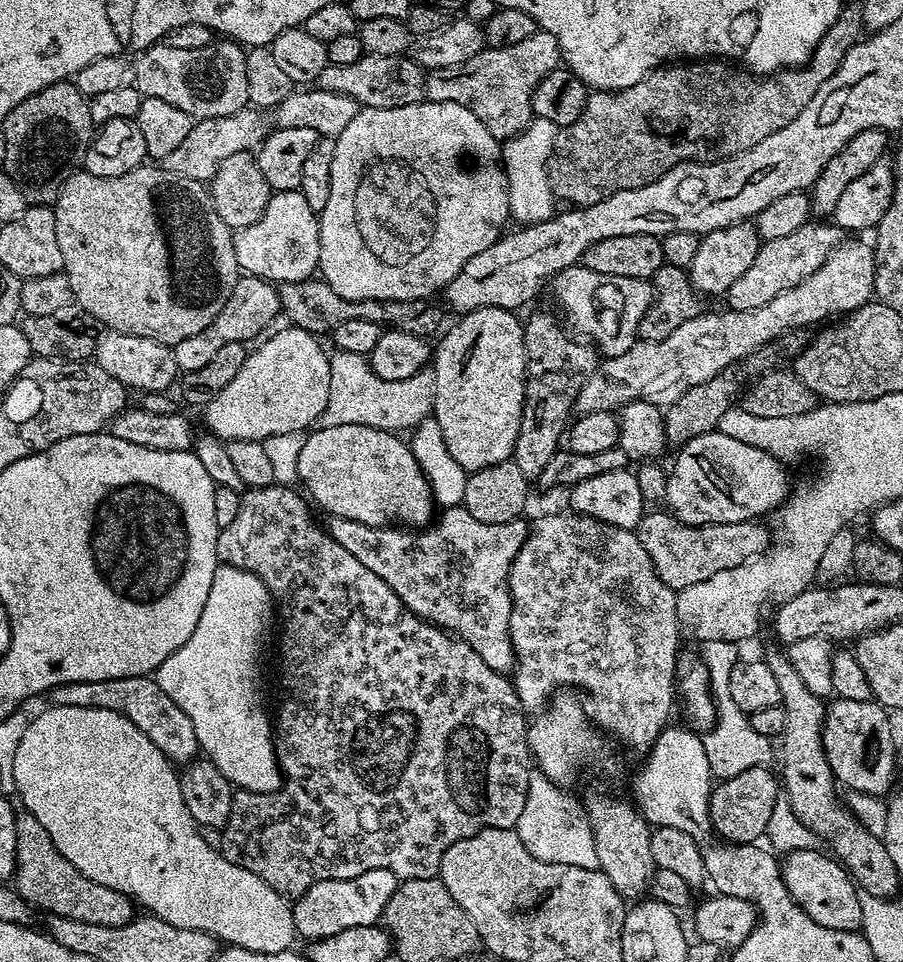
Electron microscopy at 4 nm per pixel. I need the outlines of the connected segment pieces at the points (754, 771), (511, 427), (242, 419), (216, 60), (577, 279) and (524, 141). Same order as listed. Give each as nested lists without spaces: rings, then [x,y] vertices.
[[[756,765],[752,769],[742,770],[741,773],[735,774],[734,777],[721,779],[713,787],[712,796],[708,799],[708,817],[712,823],[713,833],[721,841],[729,844],[754,844],[767,833],[768,823],[770,822],[772,812],[774,812],[774,806],[780,792],[779,785],[778,788],[776,786],[776,780],[778,784],[777,773],[775,776],[771,770],[771,767]]]
[[[506,308],[465,312],[448,333],[439,337],[440,345],[434,348],[434,419],[442,430],[446,450],[469,474],[512,459],[522,422],[524,378],[528,371],[524,326],[521,317],[516,316],[515,311]]]
[[[290,327],[249,351],[234,382],[218,398],[203,405],[207,431],[225,442],[263,442],[268,436],[311,429],[330,398],[330,356],[316,340],[319,339],[313,333]]]
[[[216,38],[198,50],[178,50],[166,42],[154,44],[135,57],[134,86],[141,97],[162,99],[184,110],[193,121],[235,116],[249,107],[244,53],[241,45],[227,38]]]
[[[583,263],[573,264],[552,277],[551,288],[557,306],[564,311],[563,319],[567,327],[595,345],[599,355],[604,358],[626,354],[626,350],[636,344],[642,314],[646,314],[653,293],[647,280],[598,274],[598,270],[585,268]]]
[[[533,118],[516,136],[502,144],[502,163],[508,179],[508,210],[517,225],[537,224],[554,215],[554,197],[548,181],[548,159],[558,129],[546,118]]]

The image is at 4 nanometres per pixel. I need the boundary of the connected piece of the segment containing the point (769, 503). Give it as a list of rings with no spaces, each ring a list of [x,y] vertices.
[[[713,430],[679,445],[676,461],[667,469],[666,508],[684,524],[747,524],[764,518],[767,512],[775,513],[790,495],[788,472],[783,463],[758,446],[746,446],[738,438],[726,438]]]

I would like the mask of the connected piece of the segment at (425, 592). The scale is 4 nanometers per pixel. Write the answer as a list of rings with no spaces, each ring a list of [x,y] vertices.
[[[464,507],[443,509],[427,526],[413,530],[408,526],[366,526],[350,518],[333,516],[327,521],[328,533],[366,566],[374,570],[390,590],[398,596],[413,614],[438,625],[445,632],[460,637],[490,666],[490,670],[511,673],[516,666],[514,646],[510,642],[510,610],[512,599],[508,589],[510,566],[522,550],[522,542],[528,536],[529,525],[523,519],[491,524],[478,522]]]

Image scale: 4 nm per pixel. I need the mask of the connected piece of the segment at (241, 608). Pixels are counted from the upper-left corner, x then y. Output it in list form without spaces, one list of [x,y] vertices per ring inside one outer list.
[[[221,563],[214,574],[214,582],[210,582],[210,594],[206,594],[206,606],[202,606],[202,618],[198,618],[198,626],[194,626],[194,634],[190,634],[190,638],[186,638],[186,642],[182,642],[182,646],[178,646],[178,650],[174,650],[174,654],[170,654],[170,658],[166,658],[166,662],[162,662],[156,667],[154,673],[154,679],[158,682],[158,686],[162,686],[162,690],[166,690],[166,694],[170,694],[170,698],[174,698],[174,702],[178,702],[178,706],[182,706],[186,718],[190,718],[190,723],[194,726],[194,734],[198,734],[201,753],[211,760],[214,766],[218,766],[220,773],[230,783],[237,789],[246,792],[273,792],[278,790],[282,783],[280,764],[276,761],[274,724],[270,719],[270,712],[264,709],[264,688],[260,685],[260,647],[264,644],[264,631],[267,630],[271,620],[273,623],[274,601],[268,588],[262,582],[262,578],[258,578],[252,572]]]

